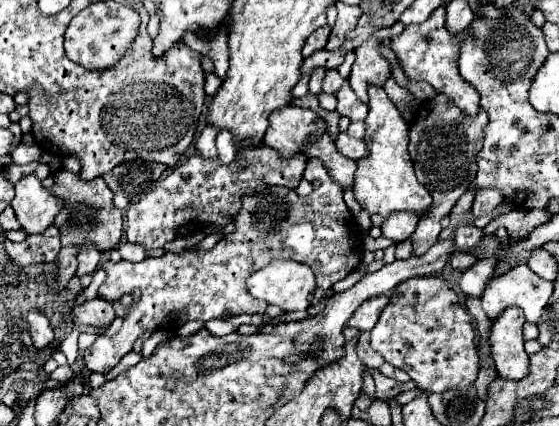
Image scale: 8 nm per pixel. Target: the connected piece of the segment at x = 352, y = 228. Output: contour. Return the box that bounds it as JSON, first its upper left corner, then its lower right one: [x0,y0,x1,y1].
[84,159,362,373]

